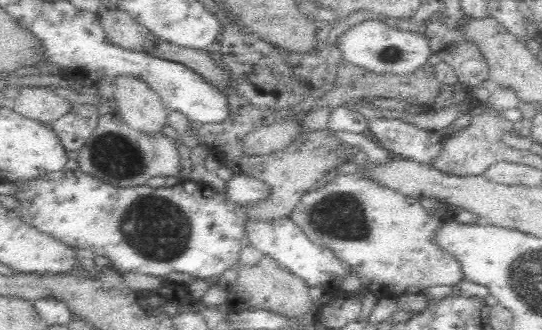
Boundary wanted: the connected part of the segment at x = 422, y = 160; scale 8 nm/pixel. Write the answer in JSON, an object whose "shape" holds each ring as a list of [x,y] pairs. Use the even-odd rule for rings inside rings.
{"shape":[[[384,116],[367,118],[366,129],[366,134],[385,151],[412,158],[412,161],[420,164],[428,164],[440,154],[444,139],[437,132],[431,132],[426,137],[426,130],[398,118]]]}

